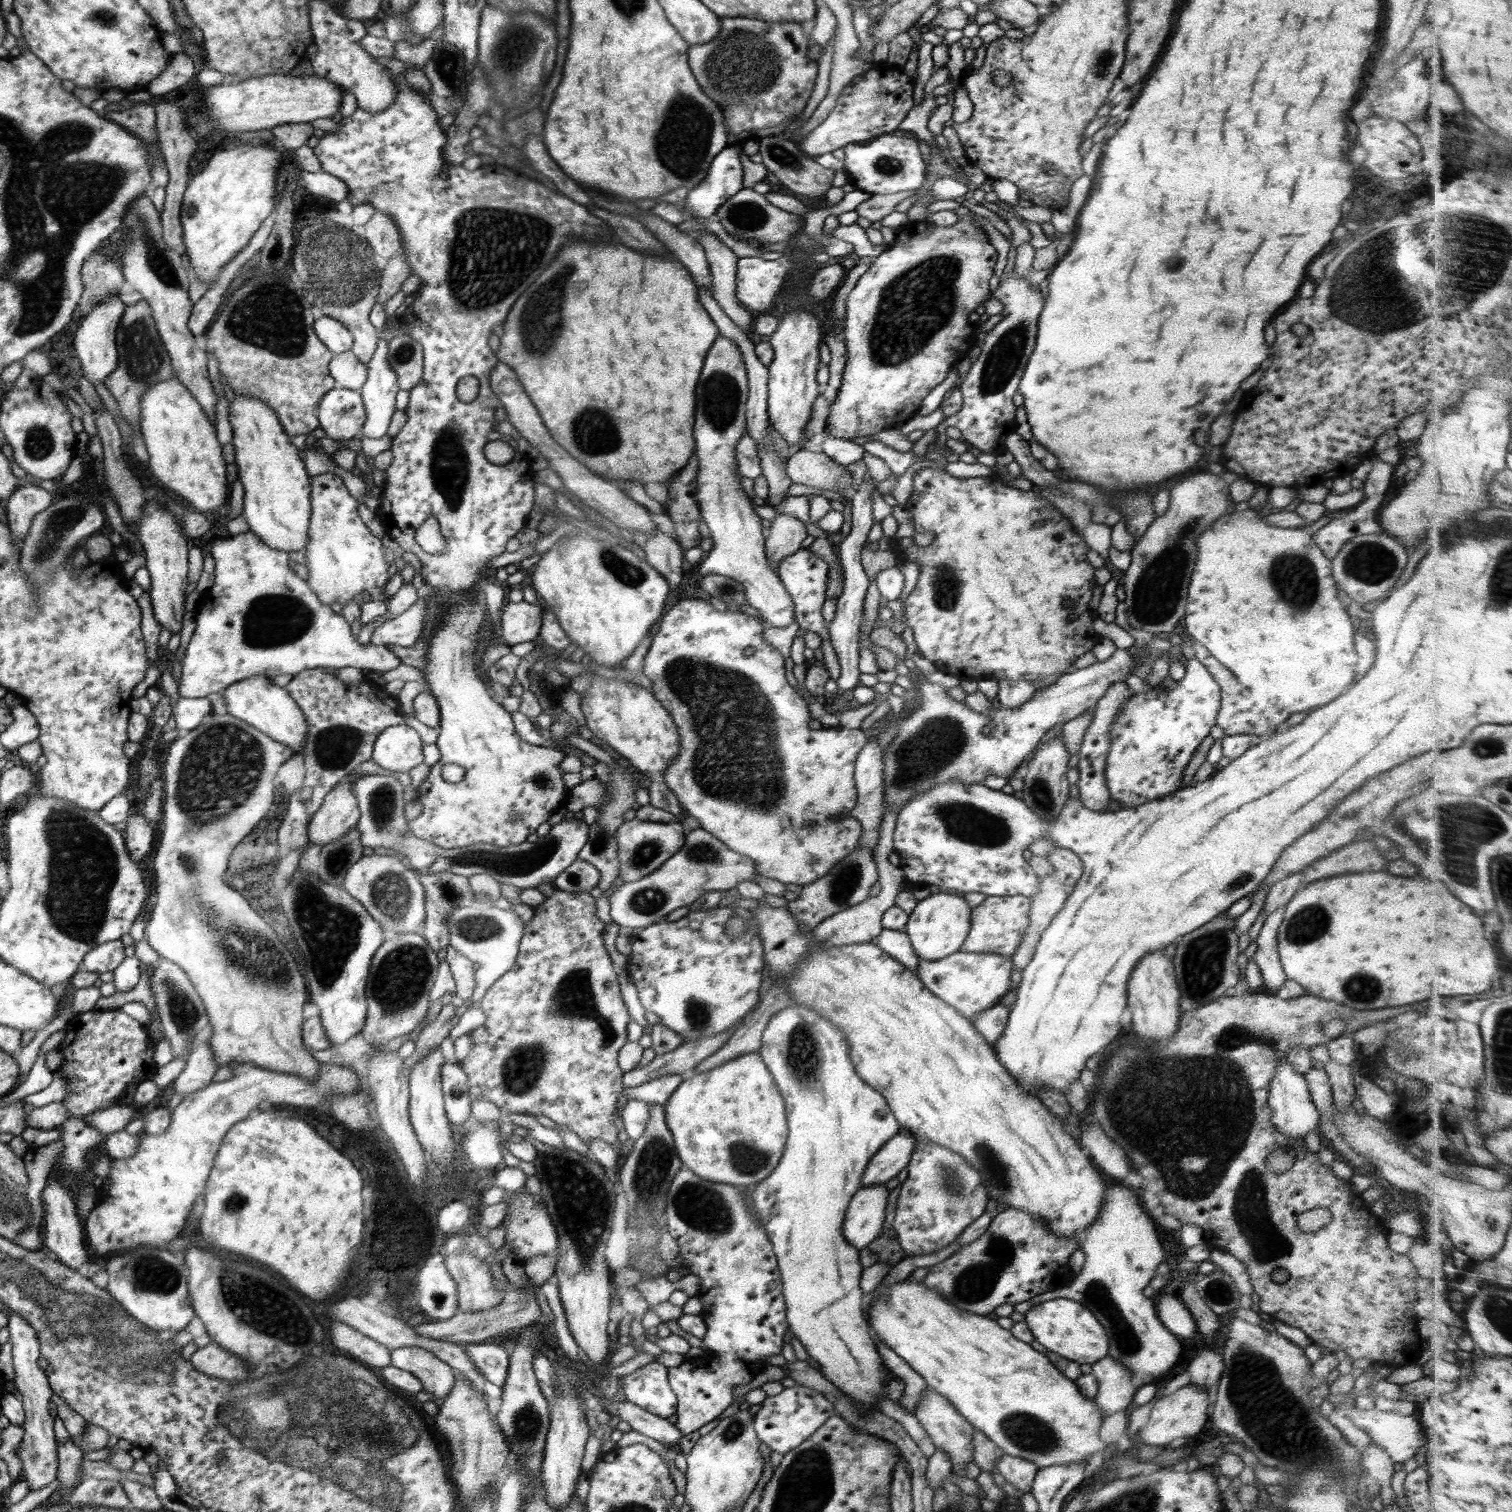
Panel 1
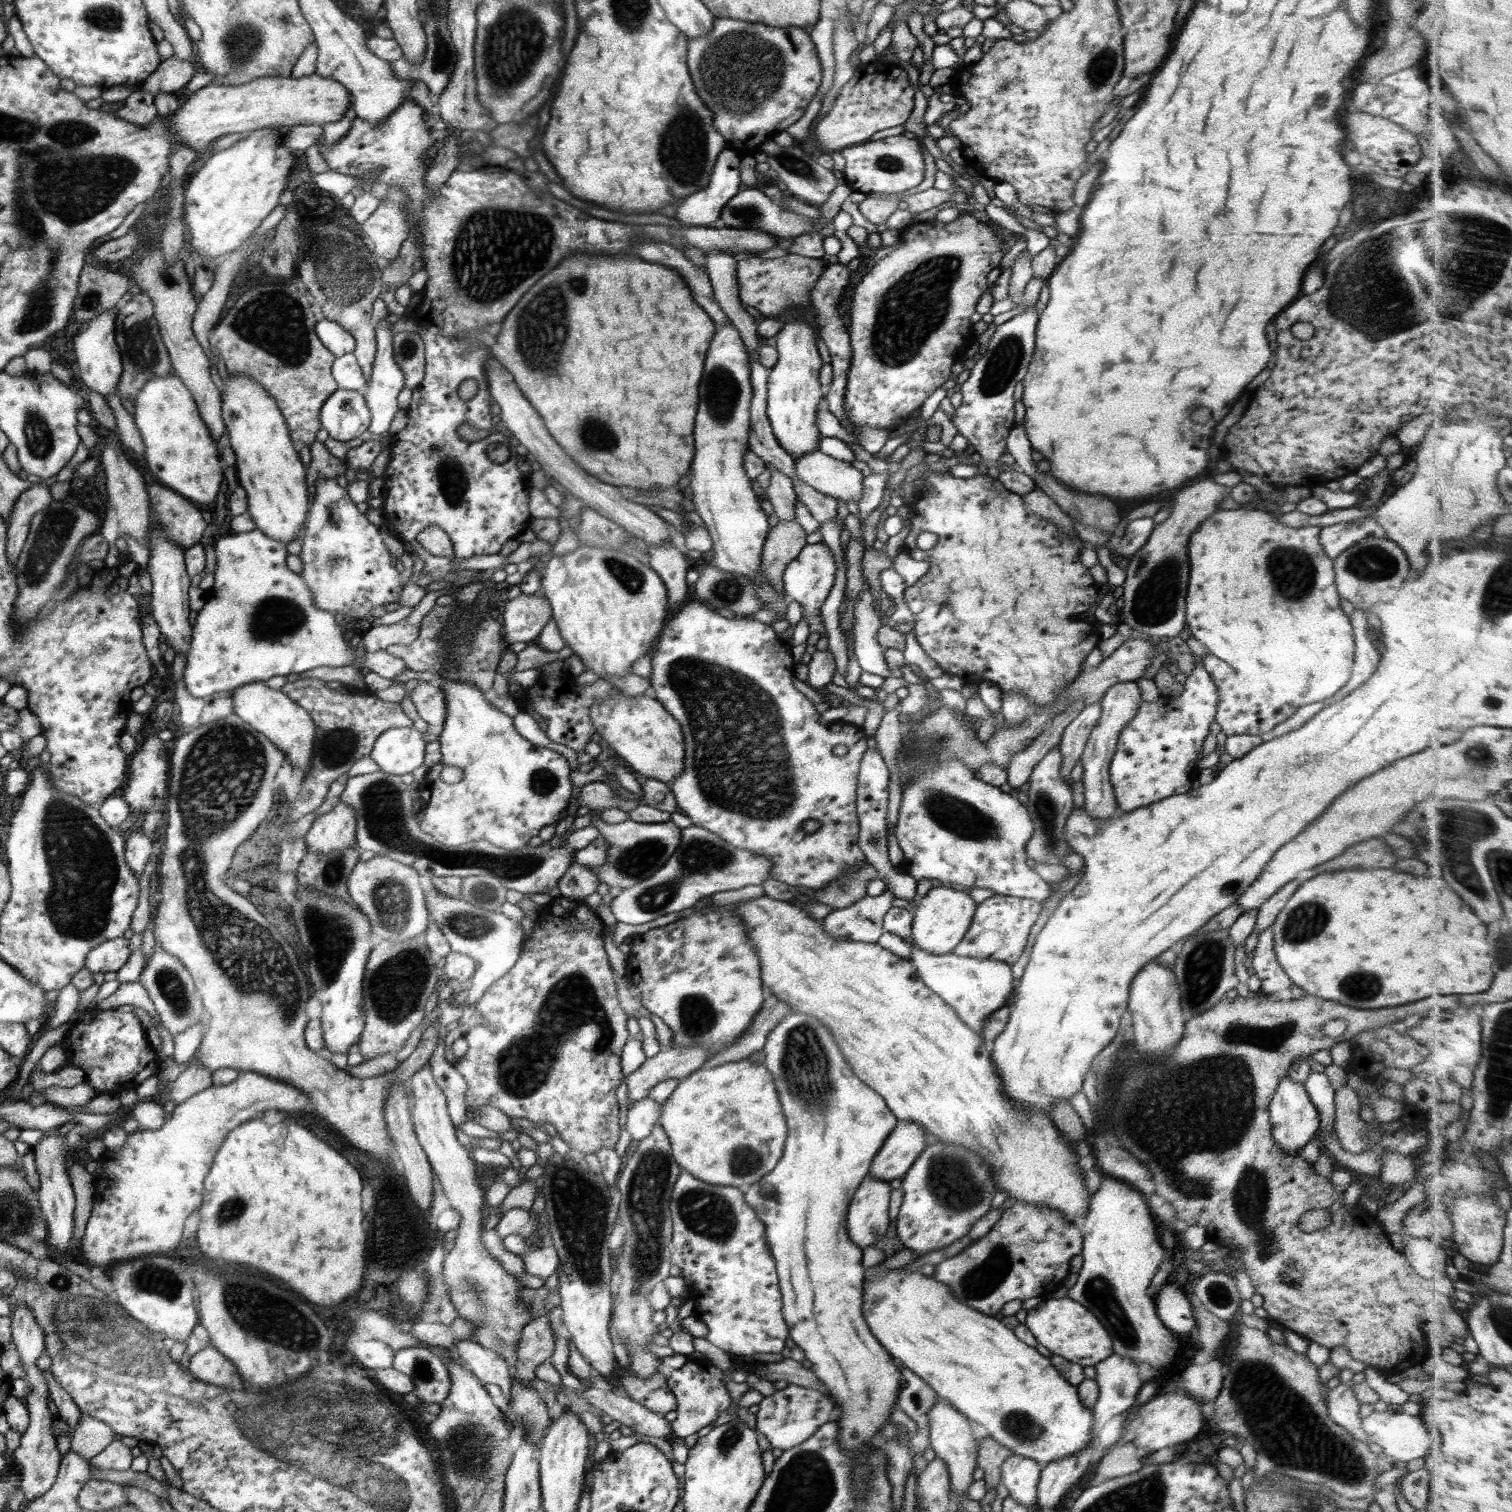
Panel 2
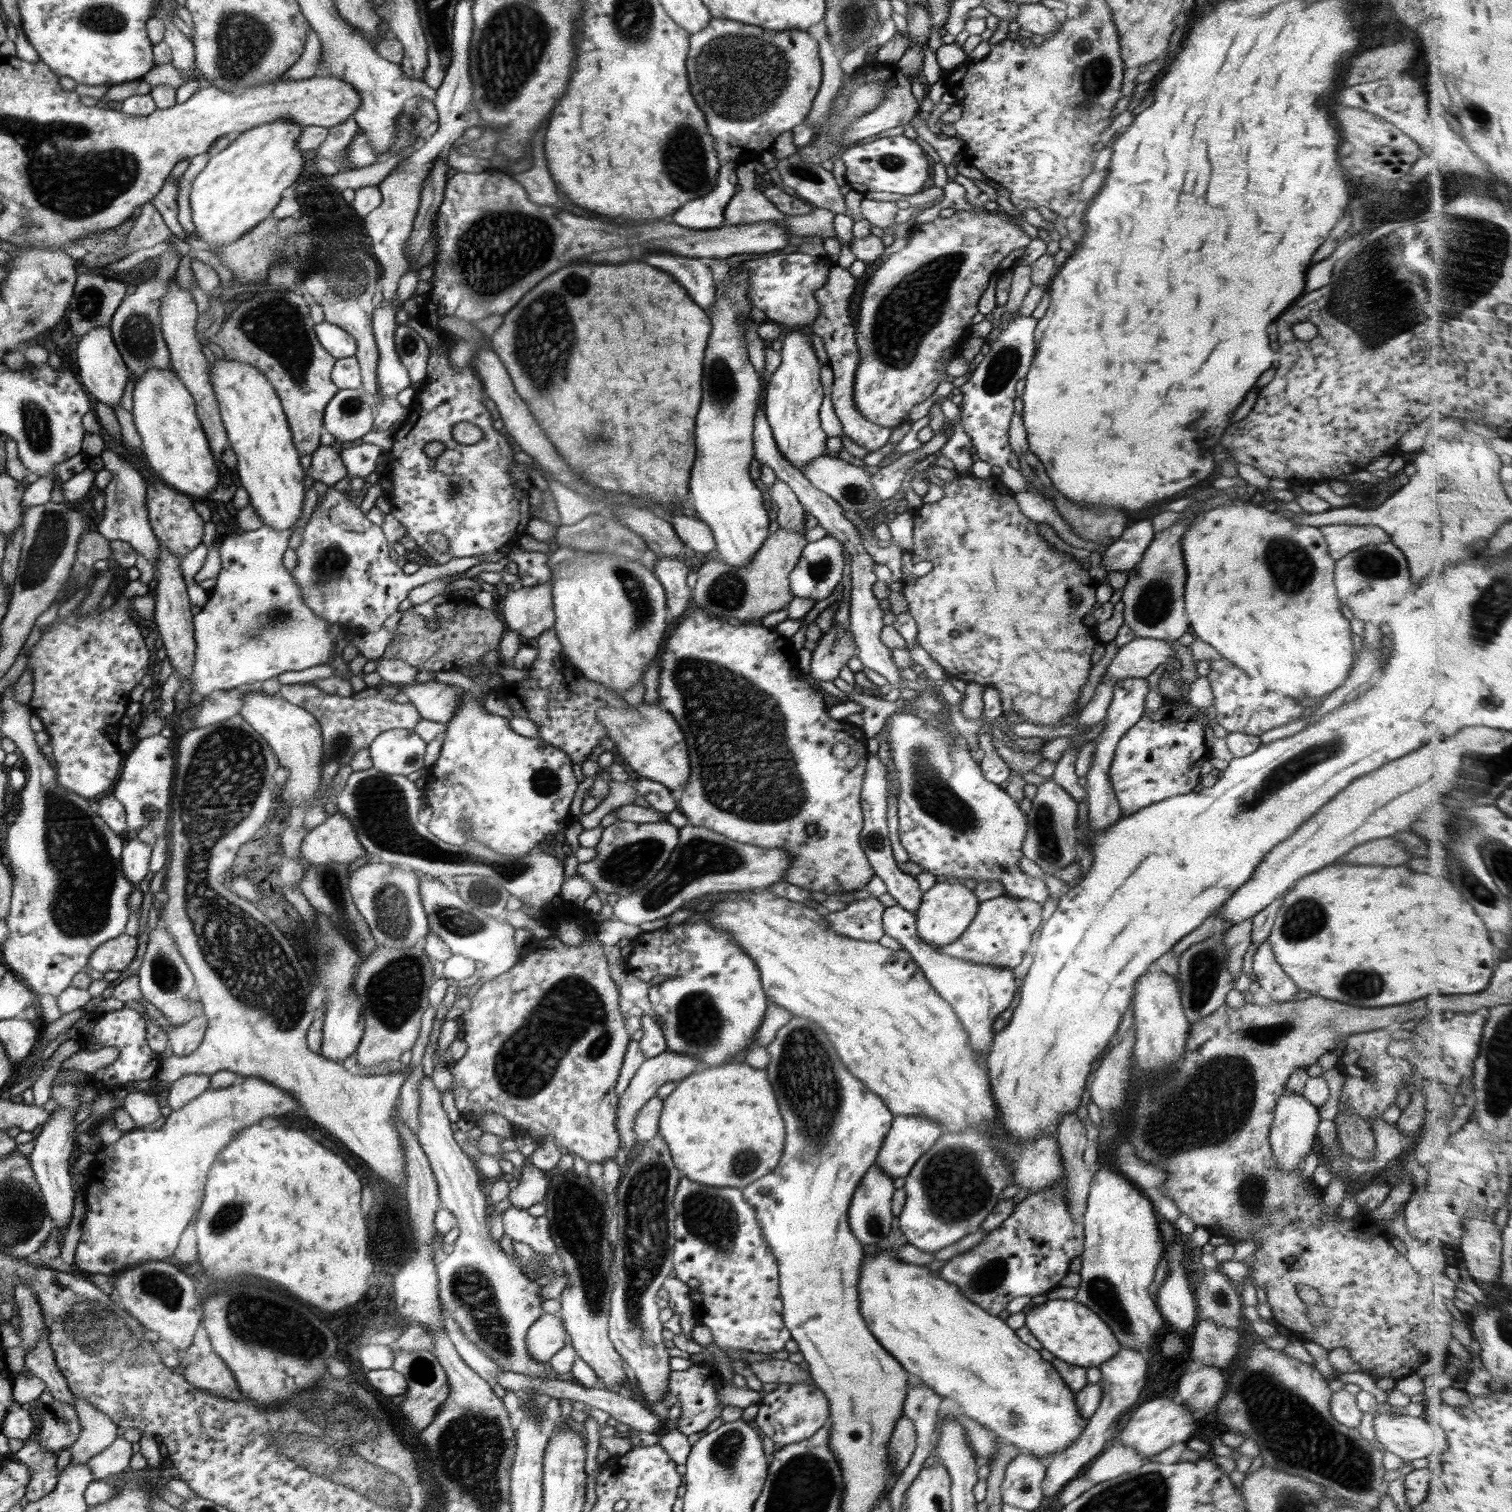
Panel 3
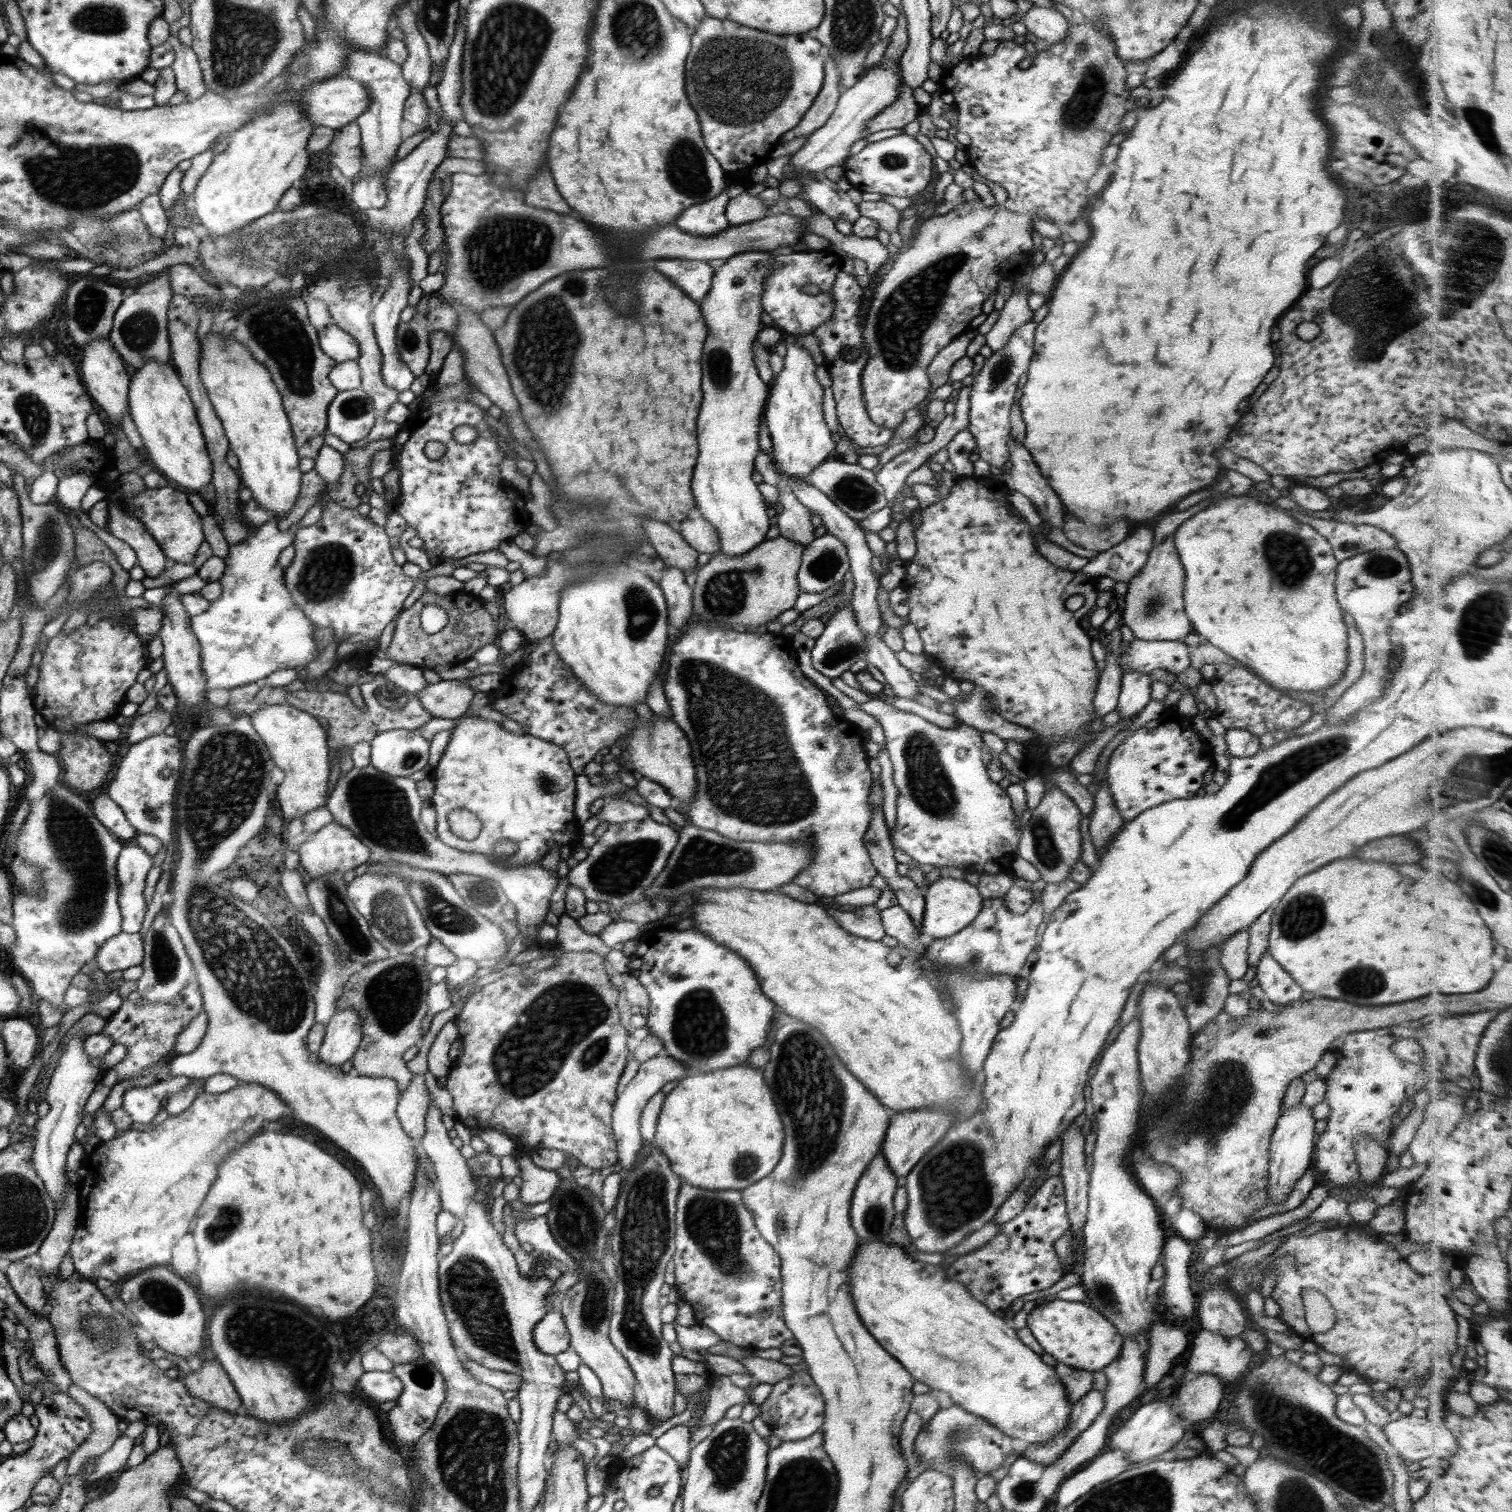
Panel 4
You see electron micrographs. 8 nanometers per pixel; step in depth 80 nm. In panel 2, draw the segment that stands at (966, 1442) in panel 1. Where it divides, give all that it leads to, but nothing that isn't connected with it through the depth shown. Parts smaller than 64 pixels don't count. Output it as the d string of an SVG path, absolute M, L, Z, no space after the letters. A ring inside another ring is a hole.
M937 1400L929 1410L927 1417L929 1420L928 1438L930 1438L936 1457L944 1460L948 1466L951 1490L956 1494L967 1495L966 1491L973 1482L972 1475L977 1468L978 1449L977 1440L973 1438L972 1427L970 1427L970 1419L956 1410L954 1406L950 1407L950 1404L943 1404Z

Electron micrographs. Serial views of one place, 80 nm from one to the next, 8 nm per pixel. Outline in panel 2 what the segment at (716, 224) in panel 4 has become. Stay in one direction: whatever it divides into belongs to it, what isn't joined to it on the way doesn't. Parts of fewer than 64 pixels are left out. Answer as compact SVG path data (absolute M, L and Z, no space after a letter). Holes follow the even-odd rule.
M724 149L717 156L710 182L706 189L699 190L676 205L675 218L684 224L698 227L708 227L719 224L721 210L724 205L740 192L740 161L742 156L736 150Z

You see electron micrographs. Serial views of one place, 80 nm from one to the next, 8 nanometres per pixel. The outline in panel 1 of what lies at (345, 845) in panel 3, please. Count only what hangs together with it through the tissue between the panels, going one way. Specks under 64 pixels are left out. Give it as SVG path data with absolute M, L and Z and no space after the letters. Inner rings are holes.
M352 772L345 776L334 788L324 797L322 806L311 816L307 835L310 844L328 844L338 840L345 832L352 830L358 824L361 812L358 808L356 795L353 793L353 782L365 774L356 775Z

